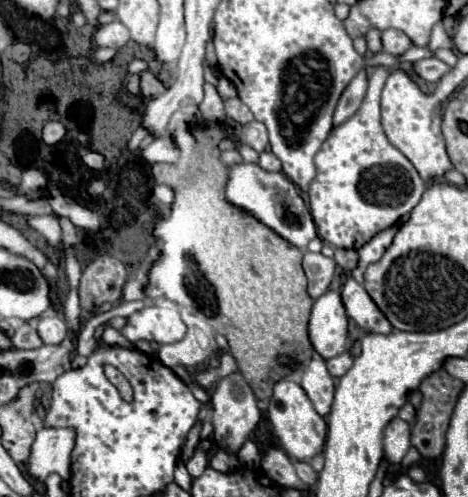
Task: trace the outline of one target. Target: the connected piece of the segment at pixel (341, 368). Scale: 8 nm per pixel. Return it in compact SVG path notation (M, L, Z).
M345 350L343 354L327 360L327 370L335 376L335 378L341 378L353 364L353 354L349 350Z

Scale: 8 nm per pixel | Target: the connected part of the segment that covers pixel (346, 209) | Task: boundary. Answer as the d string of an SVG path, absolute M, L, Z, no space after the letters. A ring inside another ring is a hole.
M387 68L373 70L361 108L331 130L315 156L317 176L309 186L309 206L319 236L335 248L361 248L375 234L407 216L427 188L415 166L383 132L379 102L387 74Z

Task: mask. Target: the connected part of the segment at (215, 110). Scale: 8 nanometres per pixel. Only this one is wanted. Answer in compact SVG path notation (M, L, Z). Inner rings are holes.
M211 84L205 86L205 100L201 104L201 112L203 112L203 116L209 122L223 122L225 120L225 112L223 112L223 106L221 106L221 98L219 98L217 90Z

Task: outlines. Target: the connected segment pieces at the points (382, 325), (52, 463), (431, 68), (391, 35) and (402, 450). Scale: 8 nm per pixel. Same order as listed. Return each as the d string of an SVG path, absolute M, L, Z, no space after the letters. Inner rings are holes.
M351 276L343 282L341 298L349 318L355 320L367 332L375 332L375 334L393 332L393 326L389 324L389 320L385 320L385 314L377 308L377 304L373 304L365 288L359 282L355 282Z
M41 428L31 446L31 456L27 462L27 470L31 476L43 480L51 472L61 474L68 481L71 477L71 452L75 448L77 434L73 428Z
M427 58L427 60L415 62L413 64L413 70L425 82L437 82L441 76L445 76L451 70L451 66L447 66L445 62L437 60L437 58Z
M383 30L381 34L381 44L383 44L383 52L385 54L391 54L391 56L399 56L403 54L409 46L411 46L411 40L401 32L401 30Z
M393 418L385 428L383 440L385 458L393 464L399 464L407 454L409 446L411 446L411 426L401 418Z

